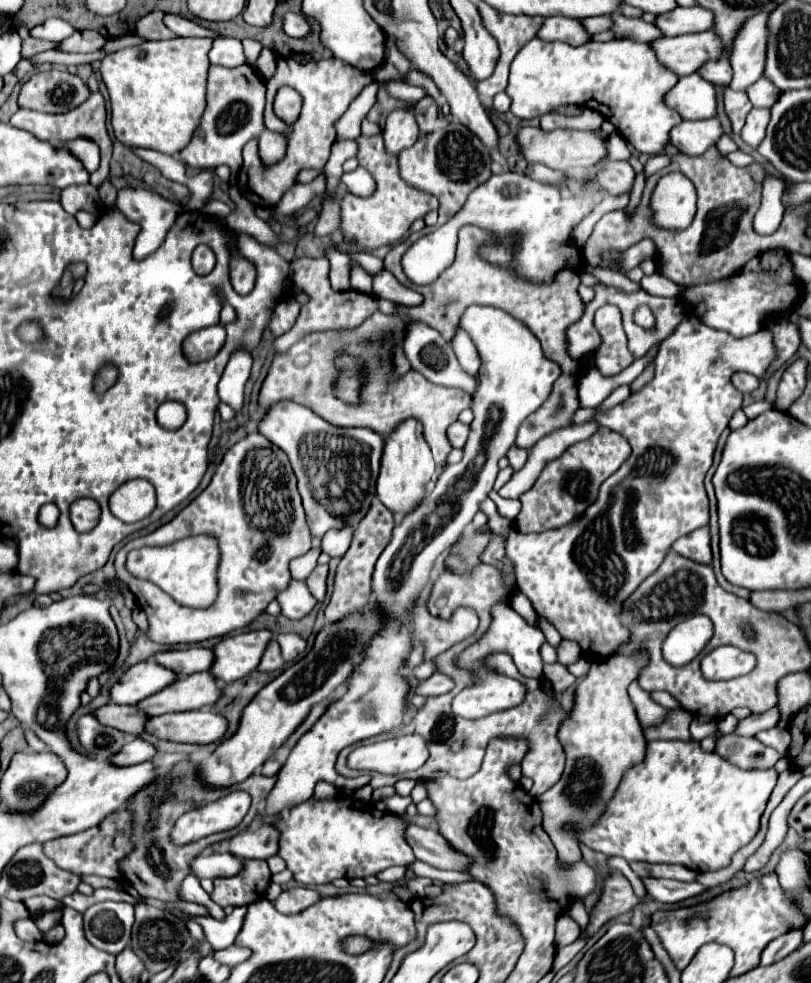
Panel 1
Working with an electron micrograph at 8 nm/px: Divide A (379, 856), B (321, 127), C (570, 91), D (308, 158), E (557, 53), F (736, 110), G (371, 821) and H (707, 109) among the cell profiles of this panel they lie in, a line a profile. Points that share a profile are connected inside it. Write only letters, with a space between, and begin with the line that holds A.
A G
B D
C E
F
H

